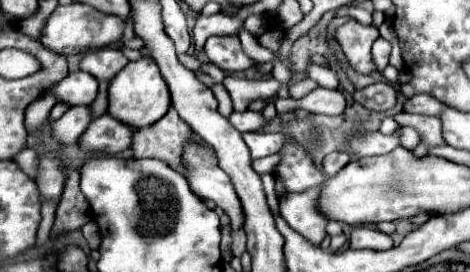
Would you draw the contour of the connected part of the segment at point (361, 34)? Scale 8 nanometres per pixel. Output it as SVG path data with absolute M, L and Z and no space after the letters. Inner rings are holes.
M349 19L335 31L335 41L341 45L349 65L361 73L371 75L377 67L371 57L371 45L379 37L377 27L365 27L355 19Z

